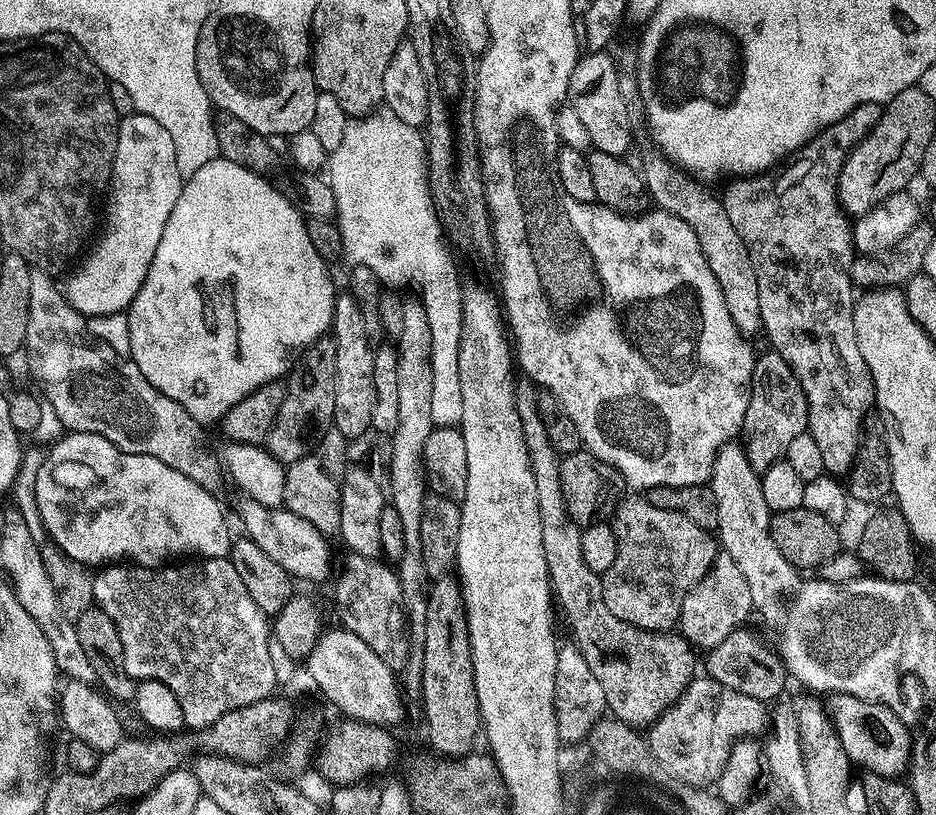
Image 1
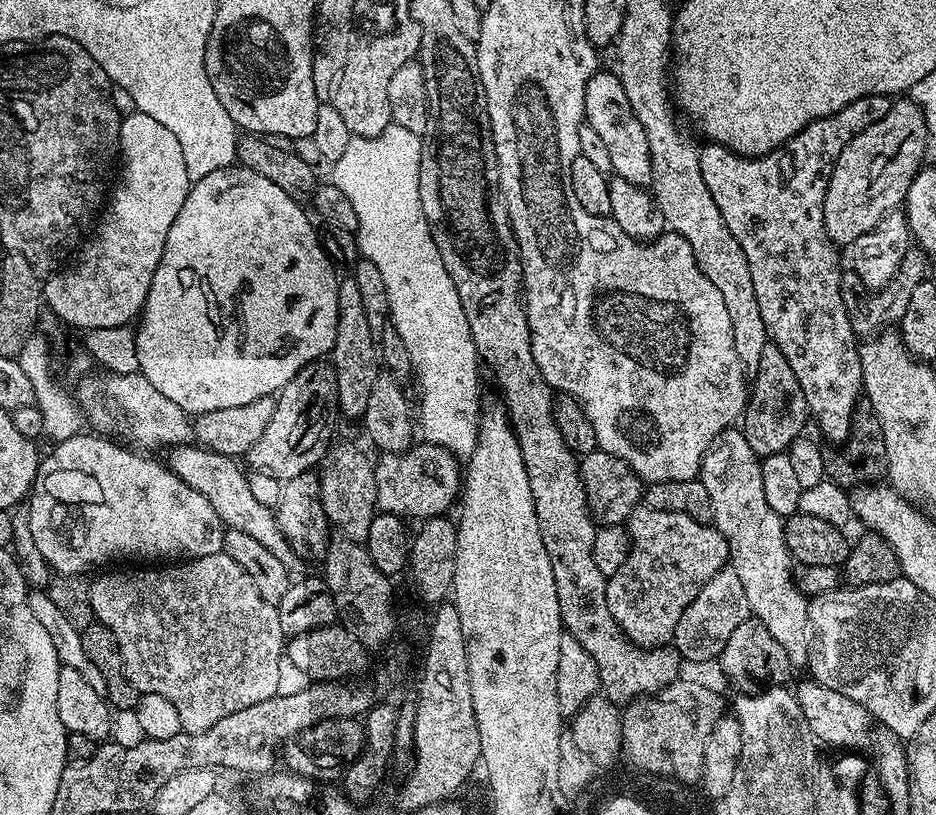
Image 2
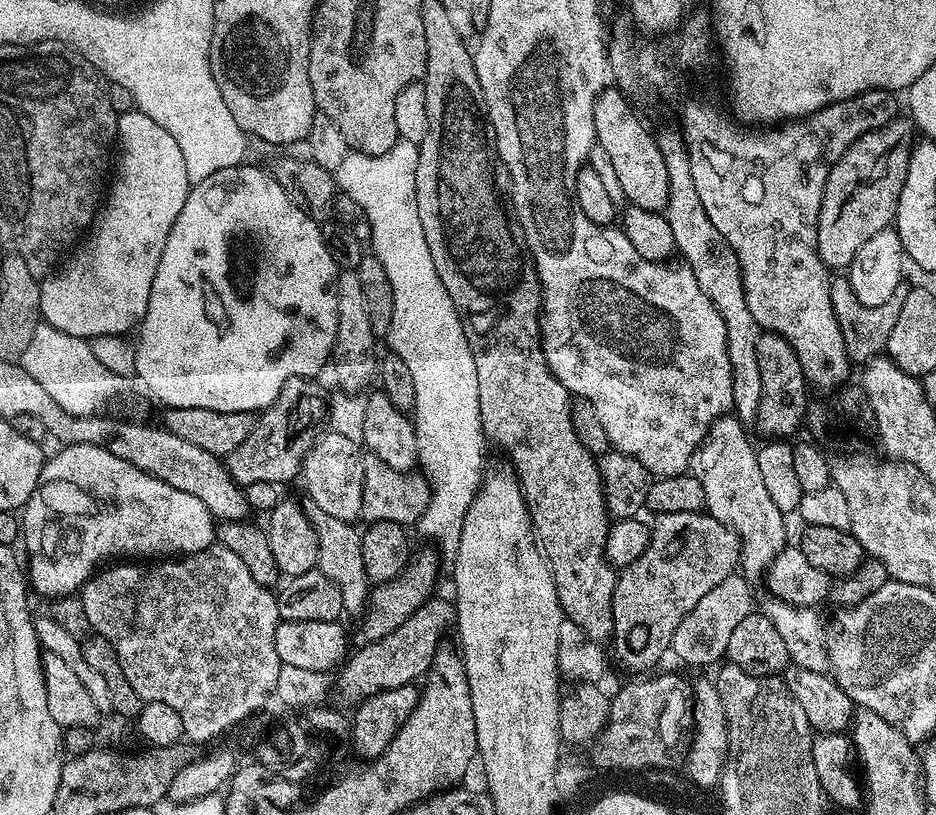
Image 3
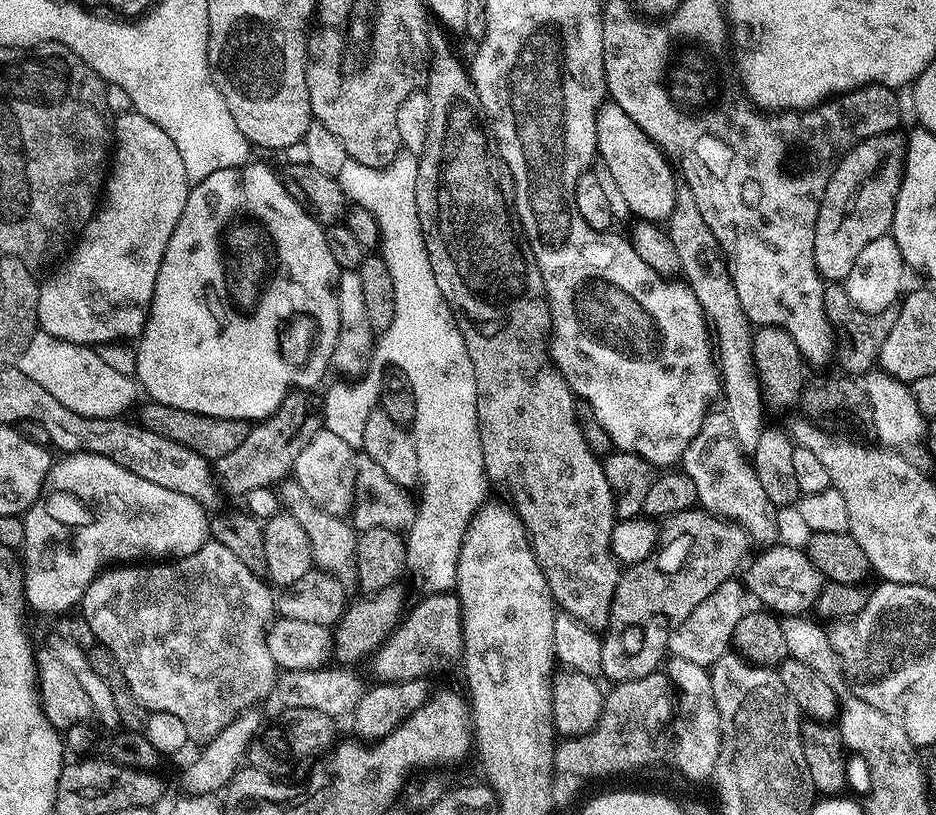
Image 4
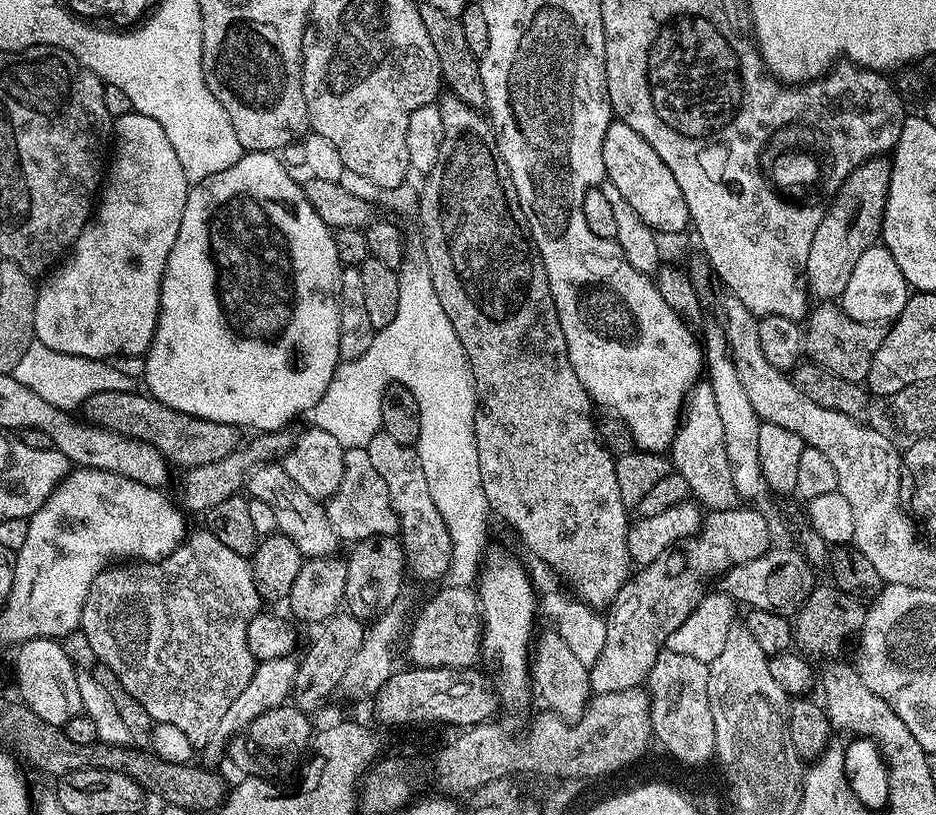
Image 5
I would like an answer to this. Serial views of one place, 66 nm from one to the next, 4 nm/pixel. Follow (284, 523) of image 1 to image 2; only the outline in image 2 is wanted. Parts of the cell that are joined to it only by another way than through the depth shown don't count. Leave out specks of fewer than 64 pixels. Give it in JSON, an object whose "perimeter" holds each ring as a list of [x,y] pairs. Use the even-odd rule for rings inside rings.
{"perimeter":[[[195,442],[179,445],[167,449],[166,466],[186,486],[194,486],[210,506],[214,506],[214,514],[224,523],[225,529],[233,528],[242,530],[242,534],[250,534],[250,538],[256,539],[261,546],[266,546],[274,558],[278,558],[283,564],[291,565],[294,560],[294,553],[288,540],[282,534],[282,530],[276,521],[275,511],[269,505],[258,502],[254,493],[250,490],[248,480],[244,472],[239,468],[237,461],[226,454],[218,454],[209,448],[202,448]]]}

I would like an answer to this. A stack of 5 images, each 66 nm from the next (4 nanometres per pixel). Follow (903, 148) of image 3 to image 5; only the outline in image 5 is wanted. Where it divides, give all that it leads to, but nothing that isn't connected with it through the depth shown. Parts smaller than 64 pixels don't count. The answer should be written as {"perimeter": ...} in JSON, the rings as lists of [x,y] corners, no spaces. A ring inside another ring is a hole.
{"perimeter":[[[873,156],[845,178],[832,203],[827,205],[822,222],[818,222],[818,230],[814,230],[814,242],[810,242],[810,254],[804,267],[809,293],[817,301],[839,301],[846,290],[846,282],[850,282],[850,274],[854,274],[858,258],[881,239],[880,227],[884,221],[891,173],[891,159]]]}

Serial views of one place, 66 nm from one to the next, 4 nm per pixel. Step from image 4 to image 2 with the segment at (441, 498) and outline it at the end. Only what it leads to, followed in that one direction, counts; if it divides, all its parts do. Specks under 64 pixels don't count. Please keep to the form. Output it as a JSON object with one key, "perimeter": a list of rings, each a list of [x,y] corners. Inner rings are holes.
{"perimeter":[[[389,124],[382,134],[377,136],[353,136],[352,141],[346,146],[346,151],[342,153],[342,158],[338,158],[331,165],[331,183],[346,194],[350,200],[350,206],[354,208],[354,214],[358,216],[358,226],[356,227],[356,244],[360,248],[360,256],[365,260],[374,262],[378,266],[378,271],[382,273],[382,282],[386,282],[386,298],[388,299],[388,315],[390,323],[396,328],[403,342],[409,350],[414,376],[420,379],[420,412],[418,408],[418,428],[424,431],[423,439],[430,444],[442,446],[446,451],[452,453],[457,458],[467,458],[471,456],[476,445],[476,426],[480,422],[480,372],[482,364],[476,355],[474,338],[470,334],[470,322],[466,322],[466,310],[462,310],[462,302],[458,298],[458,290],[454,290],[454,282],[450,282],[450,274],[446,274],[446,266],[442,266],[442,258],[438,254],[438,246],[434,246],[434,238],[430,234],[430,226],[426,222],[426,214],[422,214],[422,198],[418,198],[418,166],[420,165],[420,145],[421,137],[410,134],[410,130],[405,130],[403,126]]]}

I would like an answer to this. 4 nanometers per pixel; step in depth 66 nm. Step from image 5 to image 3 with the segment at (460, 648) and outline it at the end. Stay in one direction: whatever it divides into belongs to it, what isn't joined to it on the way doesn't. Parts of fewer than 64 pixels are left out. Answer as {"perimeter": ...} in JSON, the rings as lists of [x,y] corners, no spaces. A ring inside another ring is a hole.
{"perimeter":[[[433,598],[427,600],[418,610],[414,610],[414,614],[410,614],[410,618],[406,618],[406,622],[398,626],[398,630],[390,630],[386,638],[378,638],[373,644],[364,644],[357,652],[355,649],[347,657],[339,673],[341,698],[349,706],[355,706],[382,690],[407,684],[415,685],[432,665],[434,654],[442,647],[440,639],[450,632],[455,619],[456,609],[451,599]]]}

